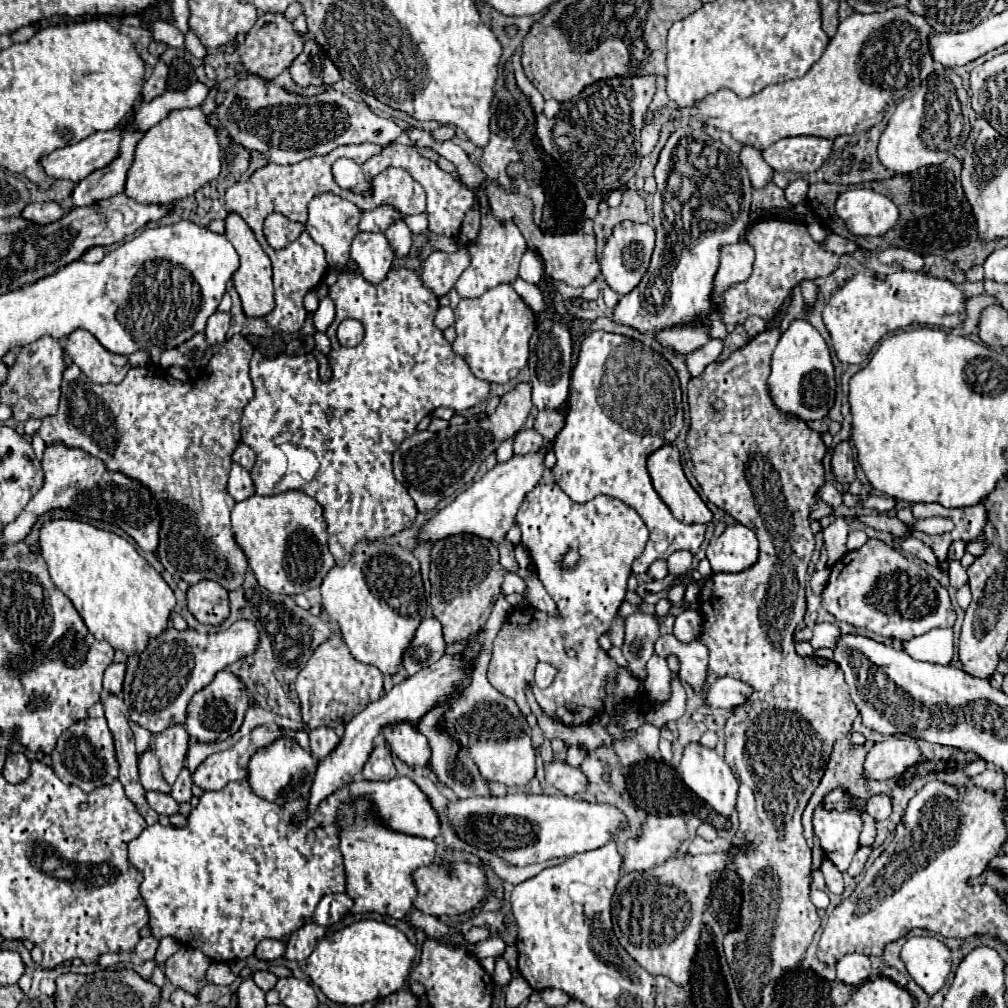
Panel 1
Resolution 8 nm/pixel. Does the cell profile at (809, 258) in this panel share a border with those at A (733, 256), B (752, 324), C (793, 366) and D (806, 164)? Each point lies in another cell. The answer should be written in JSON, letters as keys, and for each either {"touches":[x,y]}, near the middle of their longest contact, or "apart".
{"A":{"touches":[744,279]},"B":{"touches":[756,315]},"C":"apart","D":"apart"}

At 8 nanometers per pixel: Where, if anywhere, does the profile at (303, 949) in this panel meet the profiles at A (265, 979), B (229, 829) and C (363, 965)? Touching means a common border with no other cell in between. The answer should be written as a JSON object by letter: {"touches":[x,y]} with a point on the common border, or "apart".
{"A":"apart","B":{"touches":[297,929]},"C":{"touches":[313,950]}}

